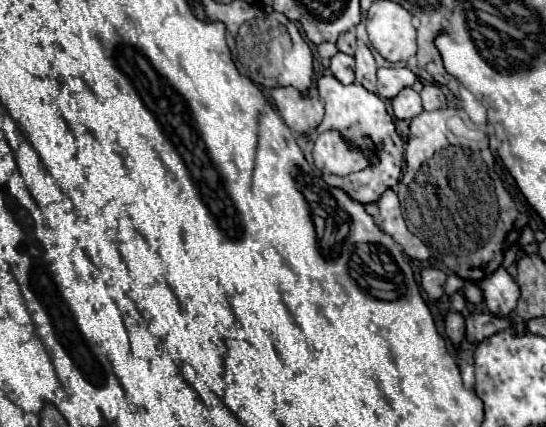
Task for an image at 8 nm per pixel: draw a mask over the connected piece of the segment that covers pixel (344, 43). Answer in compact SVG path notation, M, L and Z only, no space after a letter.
M350 30L350 32L346 32L346 34L342 34L340 38L338 38L338 42L336 42L336 46L338 46L338 50L340 52L344 52L344 54L354 54L354 48L356 48L356 38L354 38L354 32Z

